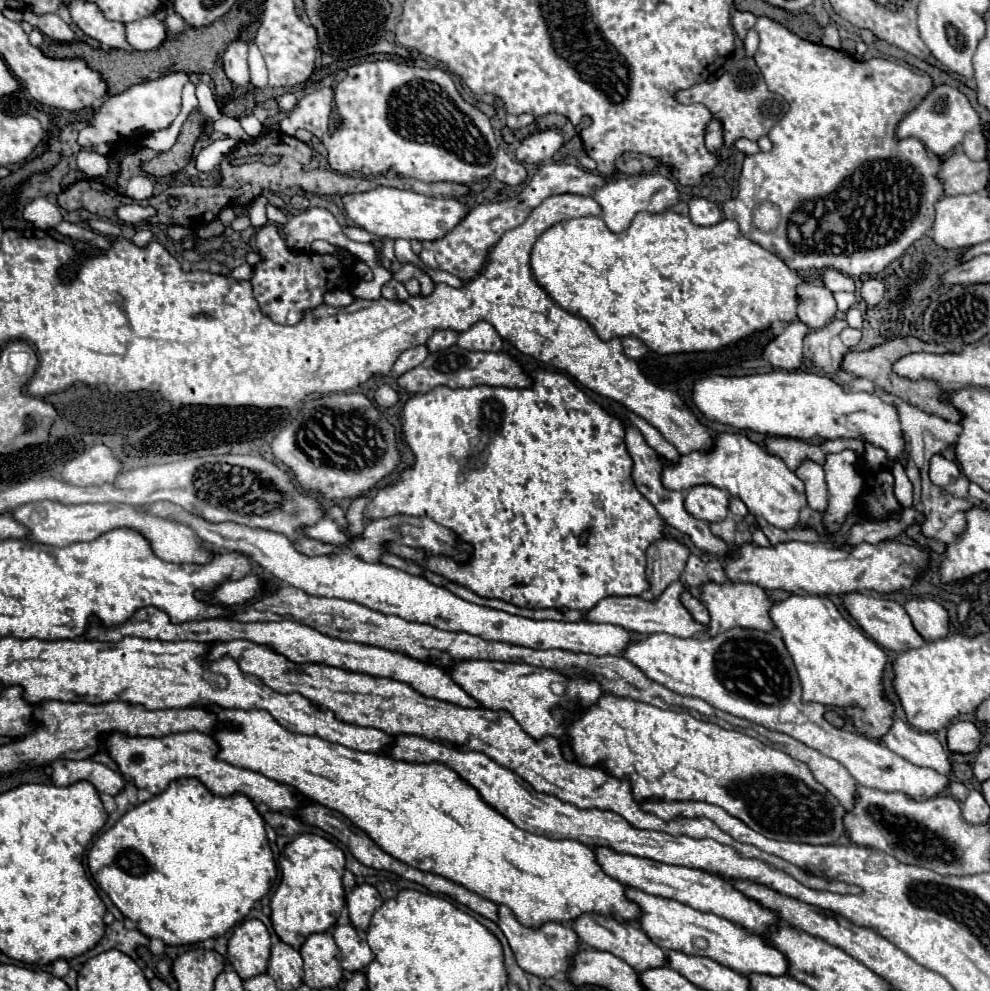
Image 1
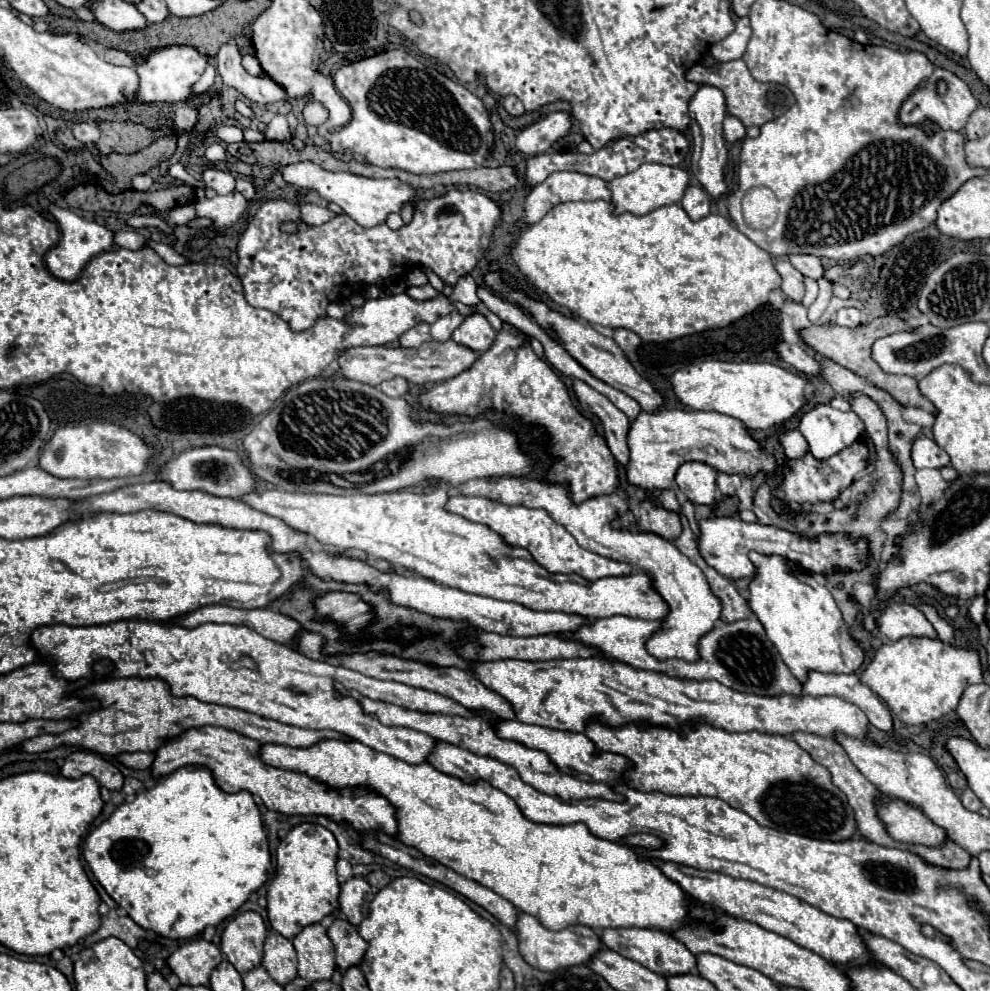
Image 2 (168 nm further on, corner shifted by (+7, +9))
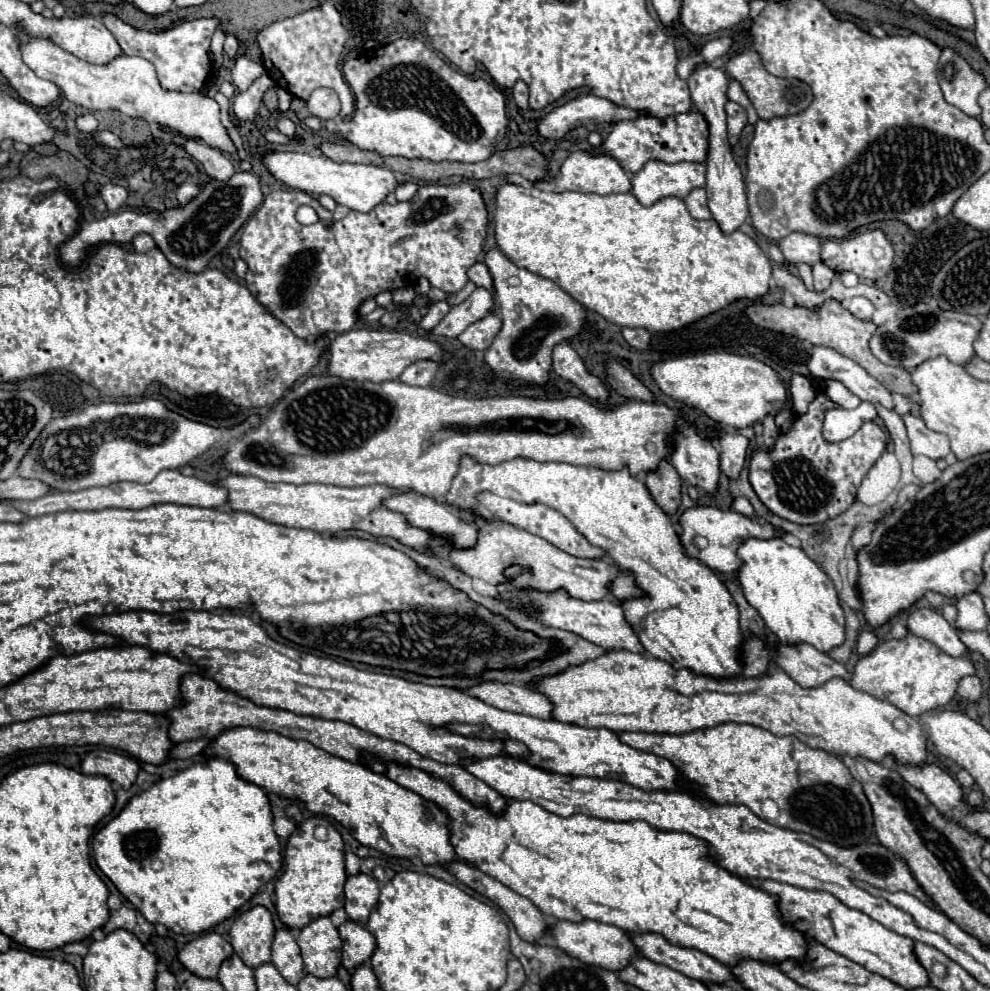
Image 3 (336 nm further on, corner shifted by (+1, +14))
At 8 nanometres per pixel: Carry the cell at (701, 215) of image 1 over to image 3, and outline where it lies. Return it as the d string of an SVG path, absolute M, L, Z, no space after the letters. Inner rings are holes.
M695 188L687 198L685 198L685 204L691 212L693 218L697 220L709 220L711 218L711 212L707 208L707 196L705 196L705 188Z

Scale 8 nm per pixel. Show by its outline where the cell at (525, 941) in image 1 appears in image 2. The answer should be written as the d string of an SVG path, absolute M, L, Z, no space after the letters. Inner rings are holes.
M527 913L517 915L517 923L515 923L513 931L515 931L517 941L519 941L521 957L531 967L535 967L539 971L557 971L559 967L571 967L575 963L587 963L601 945L599 935L591 927L569 925L561 931L549 931L535 917L531 917Z

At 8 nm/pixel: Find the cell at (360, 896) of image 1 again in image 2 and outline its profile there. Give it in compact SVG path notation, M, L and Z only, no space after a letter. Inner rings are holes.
M351 877L345 885L341 885L339 909L351 925L359 925L373 897L373 889L363 877Z

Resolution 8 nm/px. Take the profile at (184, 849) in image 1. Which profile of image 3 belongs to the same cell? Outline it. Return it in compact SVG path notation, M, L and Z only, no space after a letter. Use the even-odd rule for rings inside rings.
M223 758L193 764L133 796L121 814L95 834L93 858L99 870L151 924L163 924L177 934L201 934L227 920L263 884L275 878L283 865L267 794L257 784L239 778L237 768Z

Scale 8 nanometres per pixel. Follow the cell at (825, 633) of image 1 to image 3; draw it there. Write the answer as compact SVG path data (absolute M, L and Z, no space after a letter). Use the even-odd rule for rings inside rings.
M749 538L739 546L737 556L743 562L737 578L747 602L781 642L809 642L817 650L829 652L845 640L845 616L835 586L801 548L789 546L781 538Z

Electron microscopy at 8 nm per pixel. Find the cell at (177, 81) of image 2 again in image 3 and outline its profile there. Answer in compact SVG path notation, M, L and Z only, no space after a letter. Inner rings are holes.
M103 14L103 24L113 32L124 55L141 56L149 60L157 68L157 78L165 90L181 90L181 92L197 92L206 87L212 74L209 60L209 42L213 32L219 28L219 18L199 18L191 22L181 22L175 28L167 28L161 32L145 32L127 22L123 22L115 14Z

